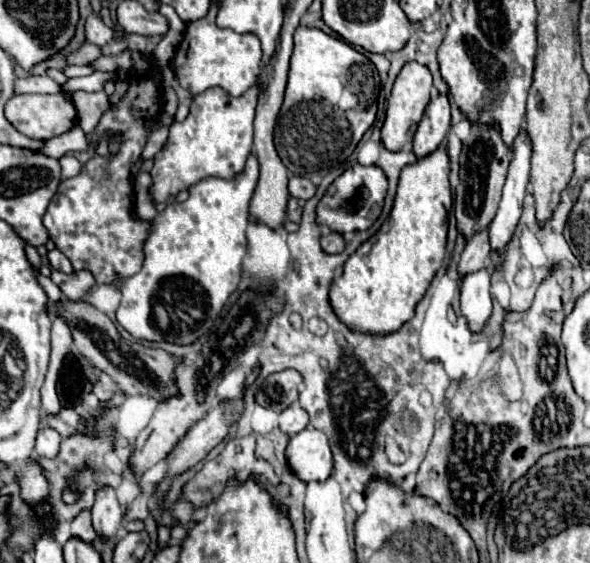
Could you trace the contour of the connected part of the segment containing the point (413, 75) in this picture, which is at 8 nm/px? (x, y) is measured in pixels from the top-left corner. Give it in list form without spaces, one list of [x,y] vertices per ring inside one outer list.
[[[409,62],[403,66],[401,74],[397,76],[397,82],[393,84],[393,90],[391,90],[391,96],[387,102],[387,118],[385,118],[383,128],[381,128],[381,142],[387,150],[397,152],[405,144],[411,142],[411,138],[413,138],[421,118],[423,118],[423,112],[429,104],[431,86],[433,86],[433,80],[431,80],[429,70],[425,70],[425,66],[421,66],[417,62]]]

